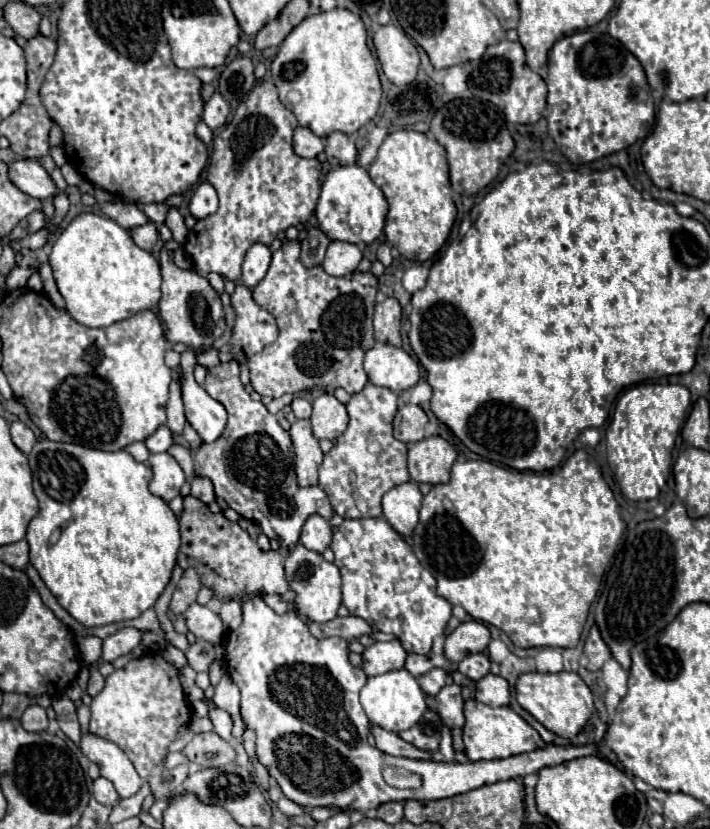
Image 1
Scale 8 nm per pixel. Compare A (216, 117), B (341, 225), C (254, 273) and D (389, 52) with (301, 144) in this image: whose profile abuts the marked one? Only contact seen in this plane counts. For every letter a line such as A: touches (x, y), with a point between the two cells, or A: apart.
A: apart
B: apart
C: apart
D: apart

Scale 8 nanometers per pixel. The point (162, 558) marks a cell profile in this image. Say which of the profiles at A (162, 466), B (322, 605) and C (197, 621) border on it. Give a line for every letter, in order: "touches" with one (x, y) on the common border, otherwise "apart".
A: touches (148, 485)
B: apart
C: apart

